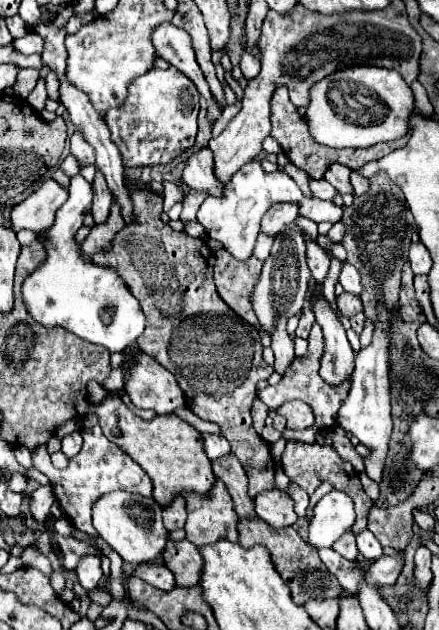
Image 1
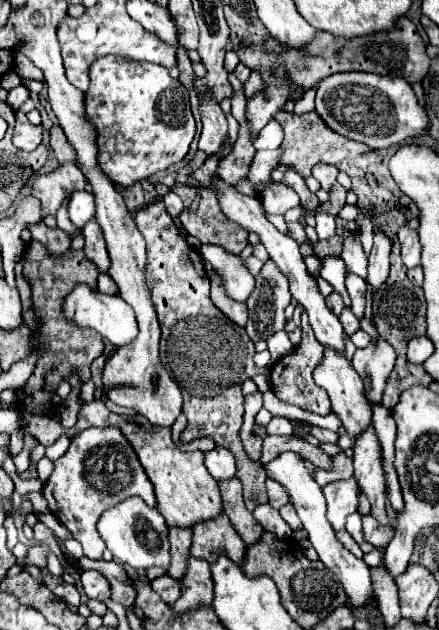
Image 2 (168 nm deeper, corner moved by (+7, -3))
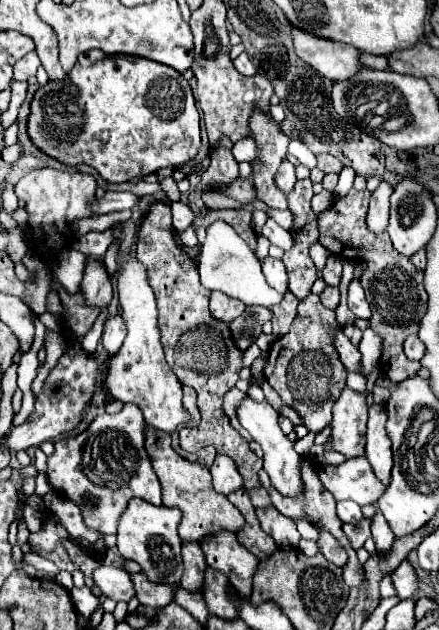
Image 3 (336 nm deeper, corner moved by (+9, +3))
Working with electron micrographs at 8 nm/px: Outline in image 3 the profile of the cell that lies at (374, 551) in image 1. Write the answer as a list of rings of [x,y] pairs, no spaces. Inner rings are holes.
[[[338,502],[336,504],[338,508],[338,518],[342,518],[342,522],[348,522],[348,524],[358,524],[362,520],[362,512],[360,512],[360,506],[354,504],[354,502]]]

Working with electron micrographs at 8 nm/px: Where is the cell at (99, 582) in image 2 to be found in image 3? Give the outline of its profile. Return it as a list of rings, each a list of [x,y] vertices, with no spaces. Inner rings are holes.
[[[102,564],[92,572],[92,578],[106,598],[112,598],[116,602],[118,600],[128,602],[134,596],[134,588],[130,586],[130,576],[122,568]]]

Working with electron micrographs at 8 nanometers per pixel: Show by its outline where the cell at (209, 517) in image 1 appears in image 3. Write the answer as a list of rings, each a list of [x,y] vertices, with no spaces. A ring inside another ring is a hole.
[[[220,530],[218,534],[204,536],[200,540],[200,546],[206,556],[206,564],[212,566],[214,570],[224,572],[232,586],[236,586],[236,590],[242,592],[244,598],[248,598],[258,558],[236,540],[236,534]]]

